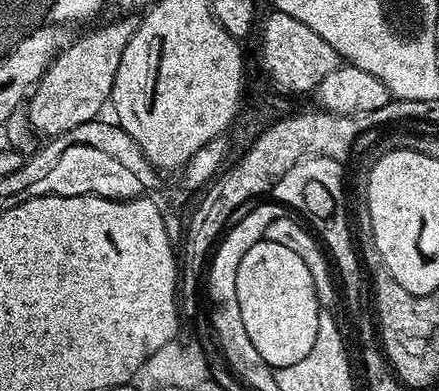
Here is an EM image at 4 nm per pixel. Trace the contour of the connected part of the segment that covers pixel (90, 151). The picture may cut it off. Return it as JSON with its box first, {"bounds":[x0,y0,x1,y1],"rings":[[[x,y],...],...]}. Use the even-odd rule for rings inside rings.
{"bounds":[33,145,145,200],"rings":[[[76,145],[64,147],[53,169],[36,181],[33,194],[54,196],[100,196],[110,200],[132,200],[141,198],[145,192],[138,175],[121,165],[110,154],[94,146]]]}

